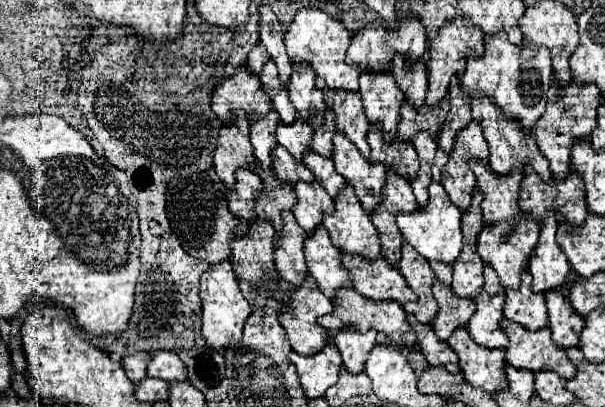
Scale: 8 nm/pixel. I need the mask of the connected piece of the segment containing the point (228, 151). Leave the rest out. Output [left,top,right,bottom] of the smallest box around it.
[214,112,254,188]

